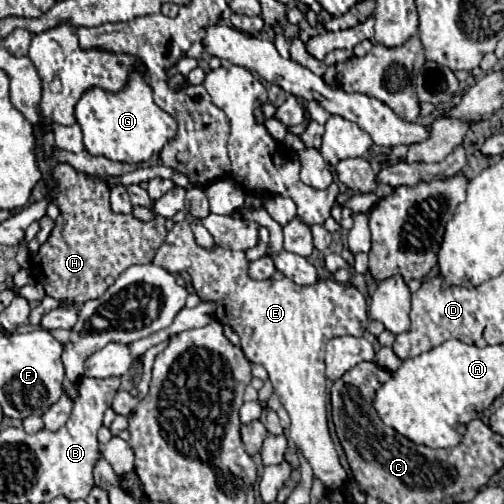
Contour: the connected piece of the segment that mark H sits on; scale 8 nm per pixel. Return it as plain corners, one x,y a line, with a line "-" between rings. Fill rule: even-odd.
56,162
46,188
60,216
54,222
48,242
30,258
30,272
34,280
44,284
46,294
52,298
68,298
76,306
100,298
126,268
152,262
156,250
164,244
168,234
164,218
156,216
150,222
142,222
132,214
112,212
106,178
88,178
88,174
76,174
72,166

